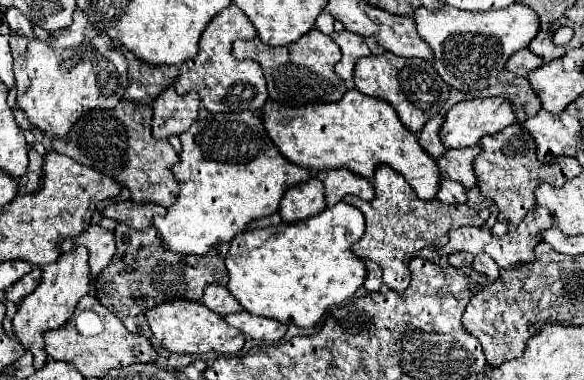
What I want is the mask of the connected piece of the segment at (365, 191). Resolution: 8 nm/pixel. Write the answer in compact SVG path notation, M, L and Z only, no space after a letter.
M334 168L334 170L320 170L318 178L324 184L326 194L326 206L334 206L340 202L346 194L356 194L364 200L374 198L374 188L368 178L358 176L346 168Z

